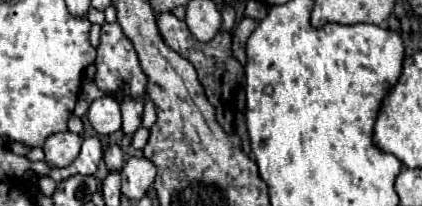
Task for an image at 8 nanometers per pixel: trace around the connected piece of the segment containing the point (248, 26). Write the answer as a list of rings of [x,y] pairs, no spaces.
[[[243,18],[243,20],[235,26],[235,30],[233,30],[233,56],[235,56],[241,64],[245,64],[245,42],[247,42],[247,38],[251,36],[251,32],[255,30],[255,26],[257,26],[257,20],[253,20],[253,18]]]

